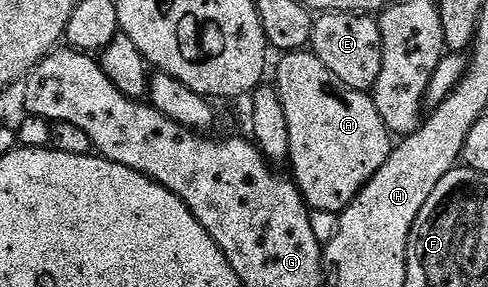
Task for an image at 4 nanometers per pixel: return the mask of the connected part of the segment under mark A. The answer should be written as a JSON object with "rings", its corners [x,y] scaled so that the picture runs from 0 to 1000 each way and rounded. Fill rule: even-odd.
{"rings":[[[637,174],[588,181],[568,223],[564,303],[596,463],[596,624],[643,742],[697,746],[793,564],[809,512],[756,321],[703,303]]]}

